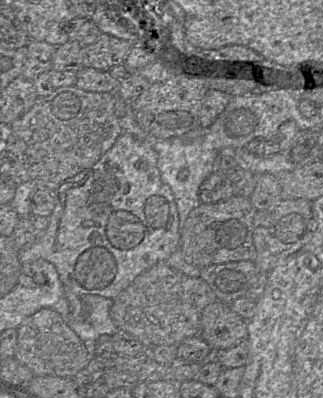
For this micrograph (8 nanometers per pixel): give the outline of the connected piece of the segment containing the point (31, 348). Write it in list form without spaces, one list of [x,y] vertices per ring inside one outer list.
[[[42,308],[28,316],[17,328],[17,349],[14,358],[37,376],[73,378],[87,366],[92,357],[80,337],[62,316],[51,308]]]

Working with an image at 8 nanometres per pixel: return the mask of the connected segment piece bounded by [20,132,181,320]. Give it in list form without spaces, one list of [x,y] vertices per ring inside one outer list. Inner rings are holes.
[[[121,133],[114,145],[93,166],[85,169],[77,175],[66,179],[55,190],[55,207],[50,214],[47,228],[39,233],[36,242],[28,249],[21,249],[20,261],[22,263],[33,262],[37,259],[49,261],[56,268],[59,278],[64,286],[64,293],[69,302],[70,313],[75,320],[86,318],[85,305],[82,302],[84,295],[99,295],[114,299],[125,290],[133,280],[155,265],[159,261],[165,261],[173,252],[180,248],[180,224],[176,201],[171,188],[161,180],[157,167],[158,154],[154,148],[154,141],[140,141],[129,133]]]

